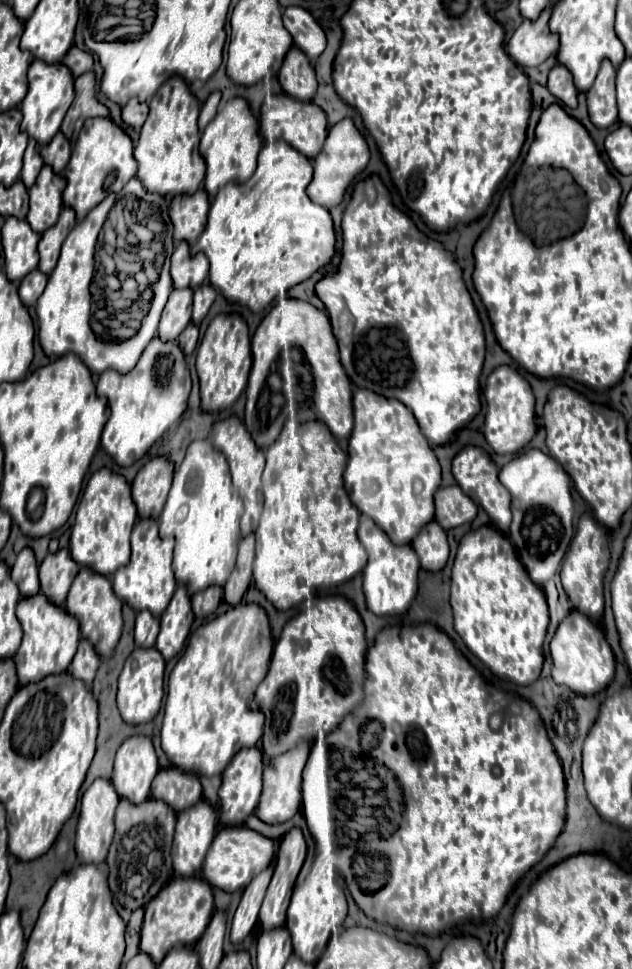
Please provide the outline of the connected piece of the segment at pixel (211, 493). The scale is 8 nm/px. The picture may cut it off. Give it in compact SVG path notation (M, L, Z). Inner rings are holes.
M208 441L190 443L182 465L174 473L174 483L160 515L160 533L176 537L174 575L188 587L188 593L206 585L224 585L226 573L234 569L236 545L242 539L238 517L242 499L234 493L226 459Z

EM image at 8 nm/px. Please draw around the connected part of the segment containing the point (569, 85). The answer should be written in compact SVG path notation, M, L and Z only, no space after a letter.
M554 65L550 75L548 75L548 89L552 95L556 95L566 107L574 109L576 107L576 97L578 89L574 85L572 73L564 65Z

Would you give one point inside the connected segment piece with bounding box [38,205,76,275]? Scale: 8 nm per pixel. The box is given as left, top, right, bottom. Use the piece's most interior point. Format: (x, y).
(49, 247)

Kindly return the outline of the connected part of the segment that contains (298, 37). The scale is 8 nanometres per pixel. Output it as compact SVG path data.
M290 5L284 9L282 19L294 39L294 45L300 47L310 57L310 61L314 61L326 47L326 33L316 23L312 13L304 7Z

